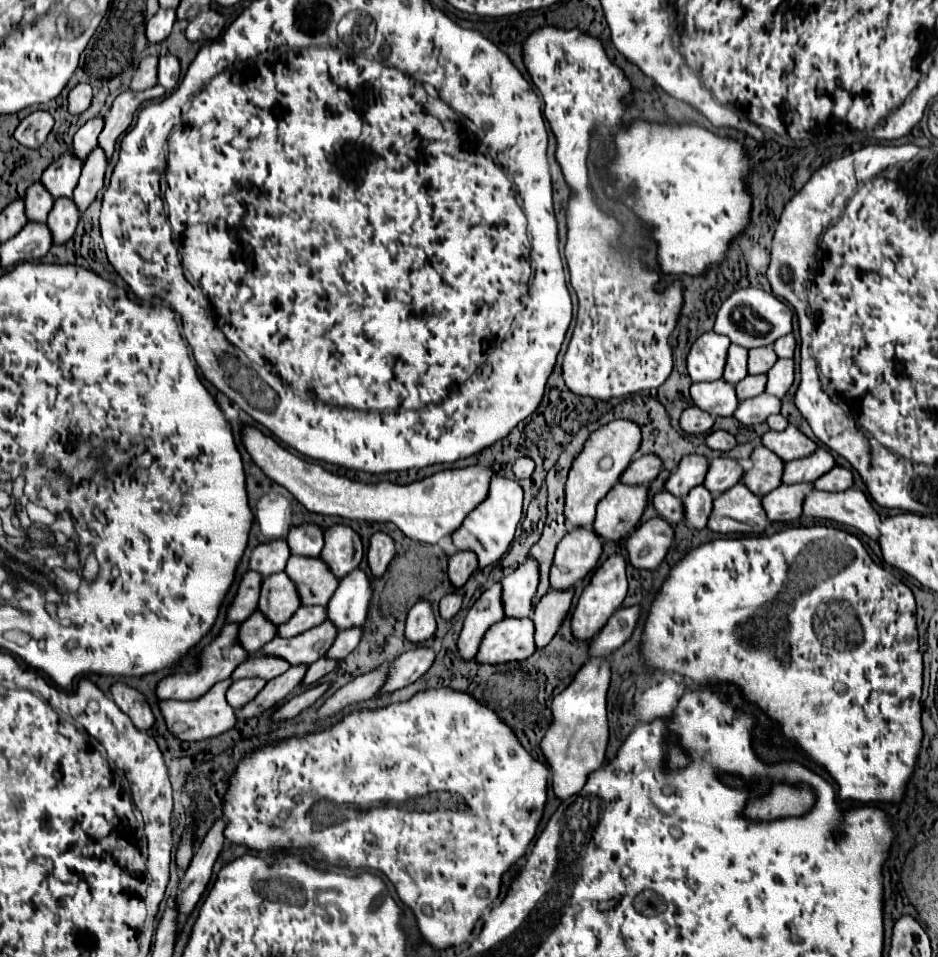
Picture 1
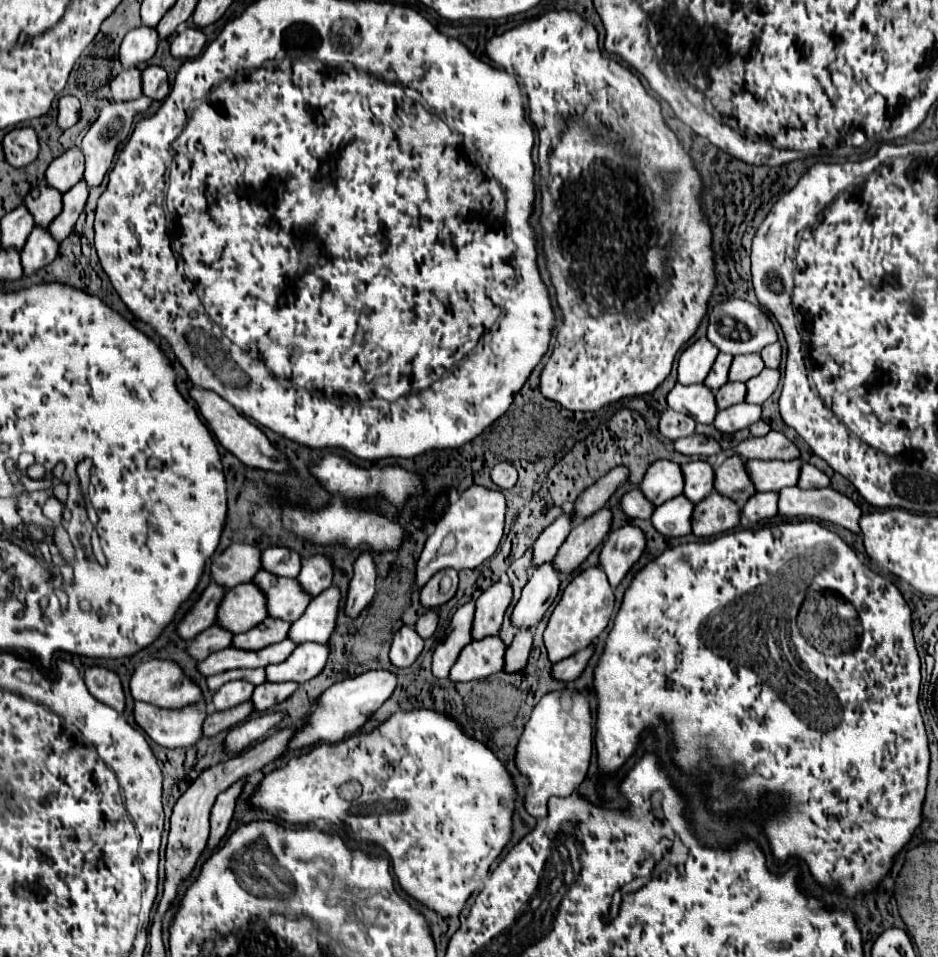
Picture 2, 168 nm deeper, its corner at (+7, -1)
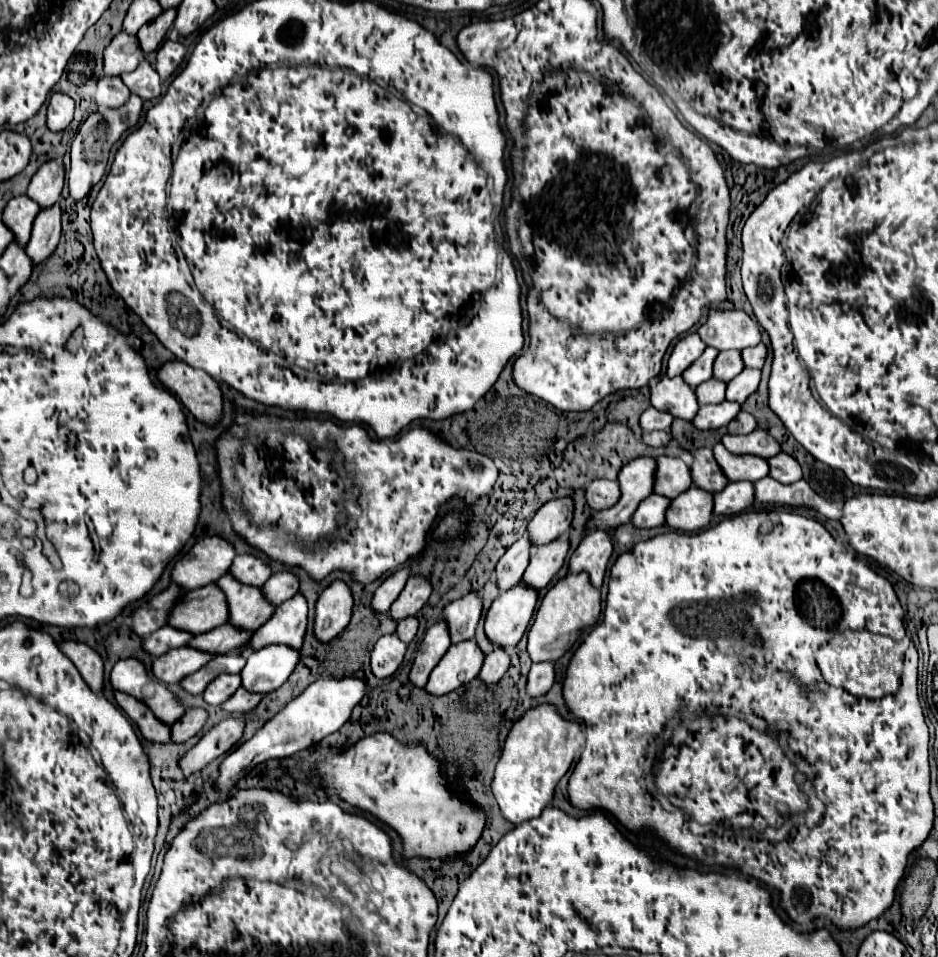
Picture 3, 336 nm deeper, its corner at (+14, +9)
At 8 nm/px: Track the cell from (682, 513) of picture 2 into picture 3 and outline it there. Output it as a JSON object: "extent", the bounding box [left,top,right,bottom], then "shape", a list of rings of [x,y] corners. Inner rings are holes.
{"extent":[632,493,670,529],"shape":[[[656,493],[648,495],[634,511],[632,525],[638,529],[650,529],[650,527],[664,525],[664,515],[666,515],[668,503],[670,503],[670,499],[666,499],[666,497],[658,497]]]}

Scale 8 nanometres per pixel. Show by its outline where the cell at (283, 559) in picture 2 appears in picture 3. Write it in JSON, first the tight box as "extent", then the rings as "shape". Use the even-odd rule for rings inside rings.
{"extent":[228,555,270,587],"shape":[[[238,555],[234,557],[228,573],[244,583],[244,585],[252,585],[252,587],[262,587],[264,581],[270,577],[270,567],[268,561],[264,557],[256,557],[256,555]]]}

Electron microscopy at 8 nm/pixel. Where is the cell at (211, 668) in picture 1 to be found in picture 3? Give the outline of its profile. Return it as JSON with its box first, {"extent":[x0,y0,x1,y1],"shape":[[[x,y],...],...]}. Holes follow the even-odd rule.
{"extent":[110,659,184,725],"shape":[[[136,659],[118,661],[110,671],[110,685],[146,703],[162,723],[170,725],[184,713],[184,709],[178,707],[176,697],[162,685],[162,681],[154,681],[154,677],[148,675],[144,665]]]}

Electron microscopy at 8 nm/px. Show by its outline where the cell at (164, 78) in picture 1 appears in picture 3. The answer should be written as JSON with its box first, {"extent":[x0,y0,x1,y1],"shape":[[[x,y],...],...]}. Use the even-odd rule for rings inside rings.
{"extent":[122,61,162,101],"shape":[[[142,61],[132,73],[126,73],[126,77],[122,77],[122,81],[126,83],[126,87],[134,95],[138,95],[144,101],[156,99],[162,93],[160,77],[158,77],[156,69],[148,61]]]}

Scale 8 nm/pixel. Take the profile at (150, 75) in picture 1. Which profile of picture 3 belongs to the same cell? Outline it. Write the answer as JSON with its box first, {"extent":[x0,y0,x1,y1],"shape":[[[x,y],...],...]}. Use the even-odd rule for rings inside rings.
{"extent":[94,77,130,109],"shape":[[[102,77],[98,81],[98,89],[94,101],[98,109],[116,109],[122,107],[130,97],[130,91],[122,83],[120,77]]]}

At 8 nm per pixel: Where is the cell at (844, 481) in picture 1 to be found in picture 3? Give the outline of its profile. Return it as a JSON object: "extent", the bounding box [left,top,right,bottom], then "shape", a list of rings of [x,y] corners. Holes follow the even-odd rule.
{"extent":[768,453,802,483],"shape":[[[778,453],[776,457],[768,459],[770,465],[770,477],[780,483],[794,483],[802,479],[802,469],[796,459],[792,459],[788,453]]]}

